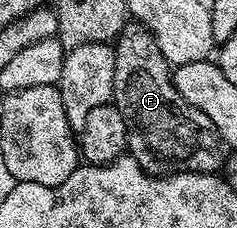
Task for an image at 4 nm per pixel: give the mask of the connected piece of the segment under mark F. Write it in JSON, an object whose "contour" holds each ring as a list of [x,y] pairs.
{"contour":[[[128,21],[123,25],[123,32],[113,43],[115,49],[115,68],[113,69],[114,106],[118,107],[127,126],[127,151],[141,165],[143,171],[151,175],[175,175],[179,171],[205,171],[215,173],[221,167],[221,140],[215,127],[193,105],[189,105],[177,93],[173,68],[167,58],[157,49],[157,41],[141,24]]]}

